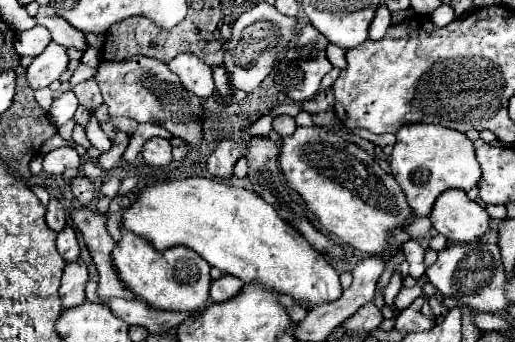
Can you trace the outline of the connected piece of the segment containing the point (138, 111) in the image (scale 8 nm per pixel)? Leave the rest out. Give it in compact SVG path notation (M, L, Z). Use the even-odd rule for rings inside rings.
M138 56L120 62L102 62L96 70L94 80L102 90L110 116L126 116L138 122L160 122L174 136L186 140L188 146L198 146L202 142L202 100L190 94L166 64L156 58Z

